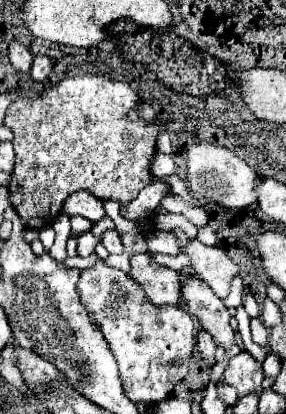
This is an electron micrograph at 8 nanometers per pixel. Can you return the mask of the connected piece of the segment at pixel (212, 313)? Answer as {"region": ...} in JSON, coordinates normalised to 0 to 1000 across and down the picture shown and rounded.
{"region":[[[640,659],[640,669],[640,737],[696,766],[703,790],[738,804],[752,833],[808,843],[822,833],[822,800],[801,790],[794,742],[689,664],[661,669]]]}

